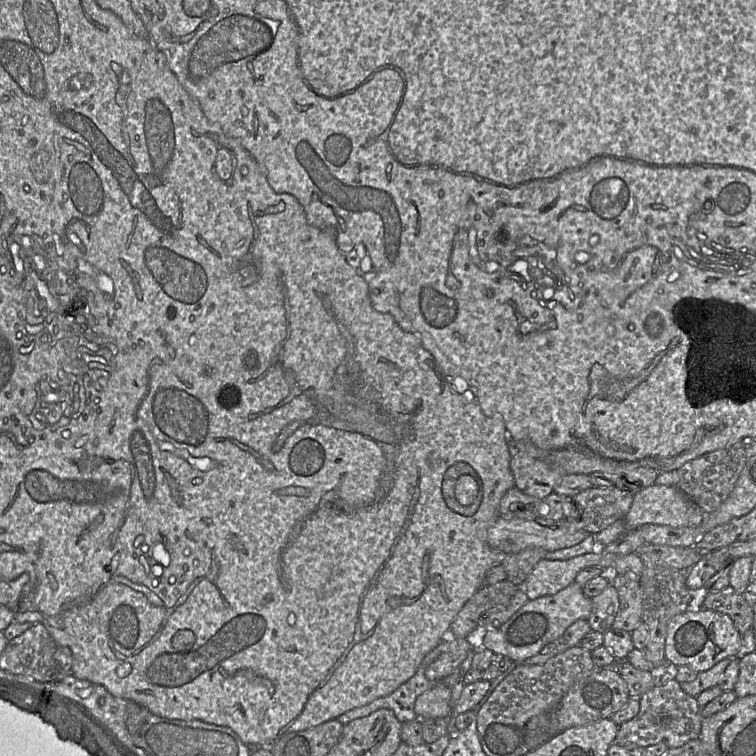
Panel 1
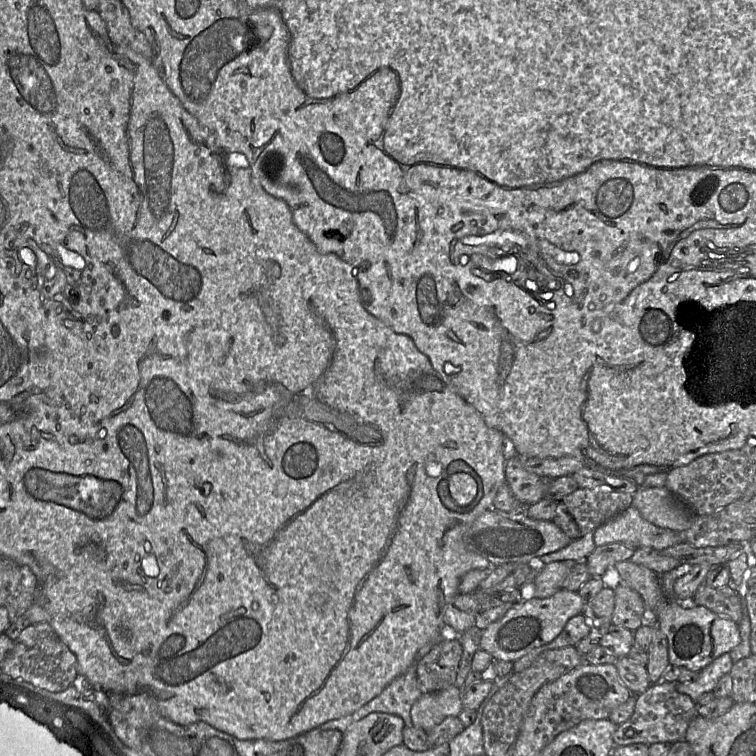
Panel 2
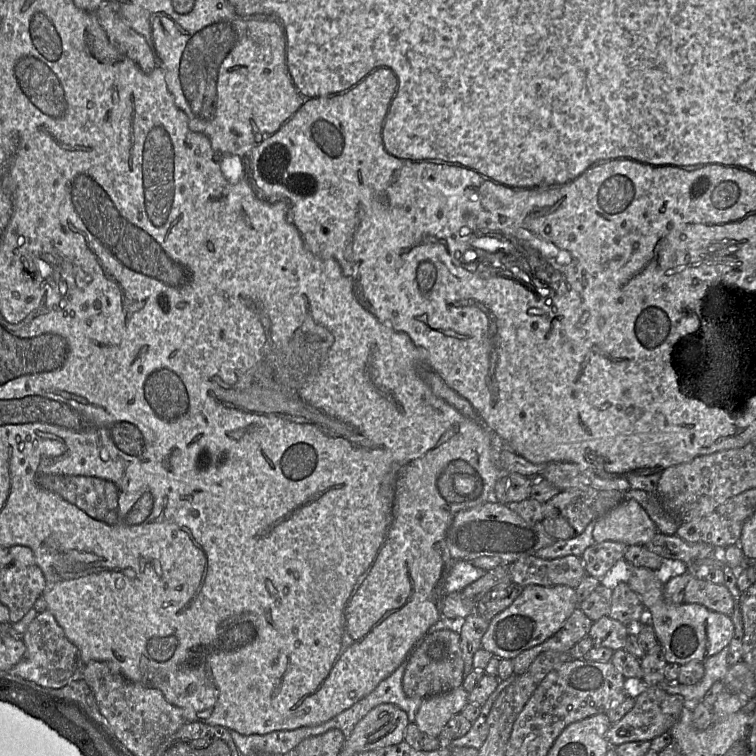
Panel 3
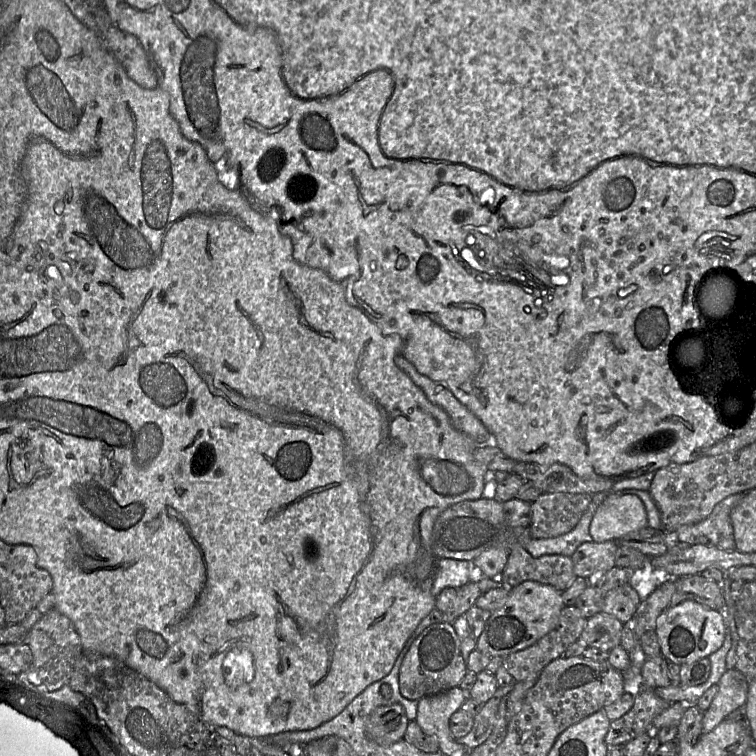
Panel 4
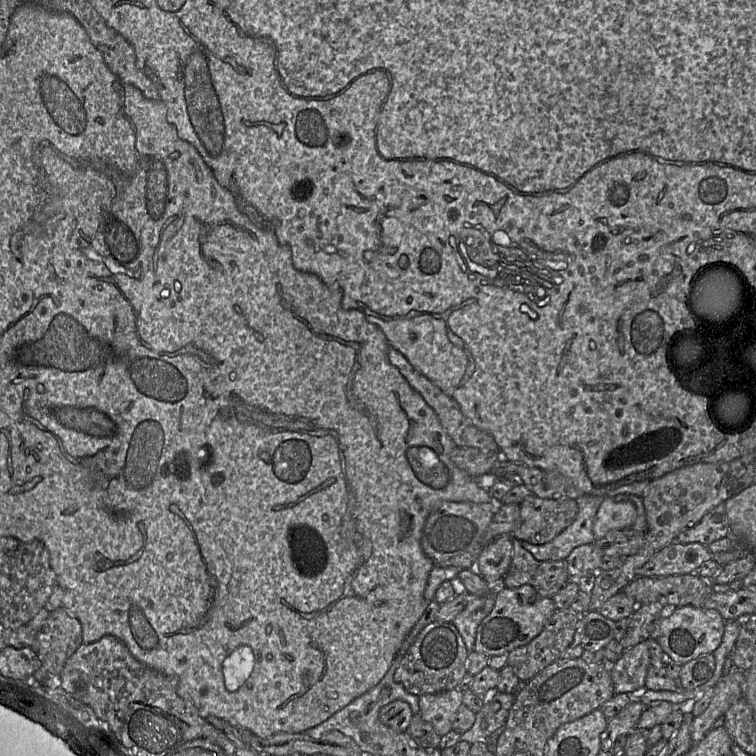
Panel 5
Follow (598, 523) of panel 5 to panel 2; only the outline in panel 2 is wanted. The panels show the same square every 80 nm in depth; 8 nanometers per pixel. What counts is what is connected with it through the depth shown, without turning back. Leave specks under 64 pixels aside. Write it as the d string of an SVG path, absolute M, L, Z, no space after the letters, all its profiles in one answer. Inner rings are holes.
M630 506L594 532L595 545L624 542L634 547L652 547L662 551L684 542L684 533L656 526L645 520L639 511Z

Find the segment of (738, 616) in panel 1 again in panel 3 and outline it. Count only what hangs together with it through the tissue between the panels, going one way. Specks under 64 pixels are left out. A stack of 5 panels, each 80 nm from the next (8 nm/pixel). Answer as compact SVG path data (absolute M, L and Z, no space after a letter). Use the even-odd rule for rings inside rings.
M695 576L687 584L684 603L702 604L706 608L731 616L734 600L724 584L714 584Z

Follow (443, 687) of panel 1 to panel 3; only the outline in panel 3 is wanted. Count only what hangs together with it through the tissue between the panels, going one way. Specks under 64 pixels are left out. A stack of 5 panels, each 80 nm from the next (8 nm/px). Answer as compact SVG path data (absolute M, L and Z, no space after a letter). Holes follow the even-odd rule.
M459 686L444 694L422 700L415 724L423 733L438 738L447 722L468 703L468 692Z

